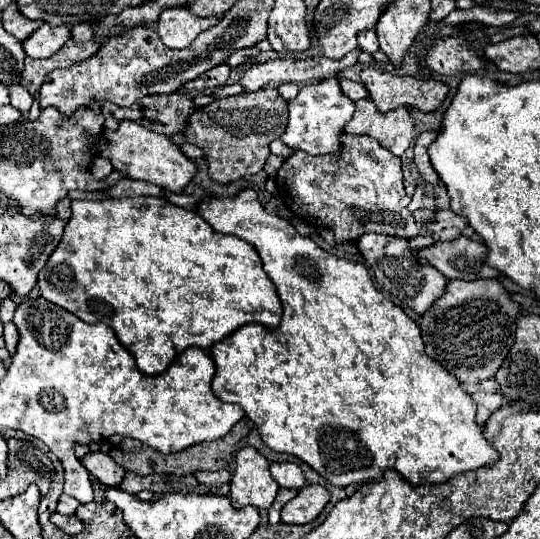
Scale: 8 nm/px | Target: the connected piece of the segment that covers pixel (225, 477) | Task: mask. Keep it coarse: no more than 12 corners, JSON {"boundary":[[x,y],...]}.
{"boundary":[[196,472],[196,480],[208,486],[230,482],[230,472]]}

